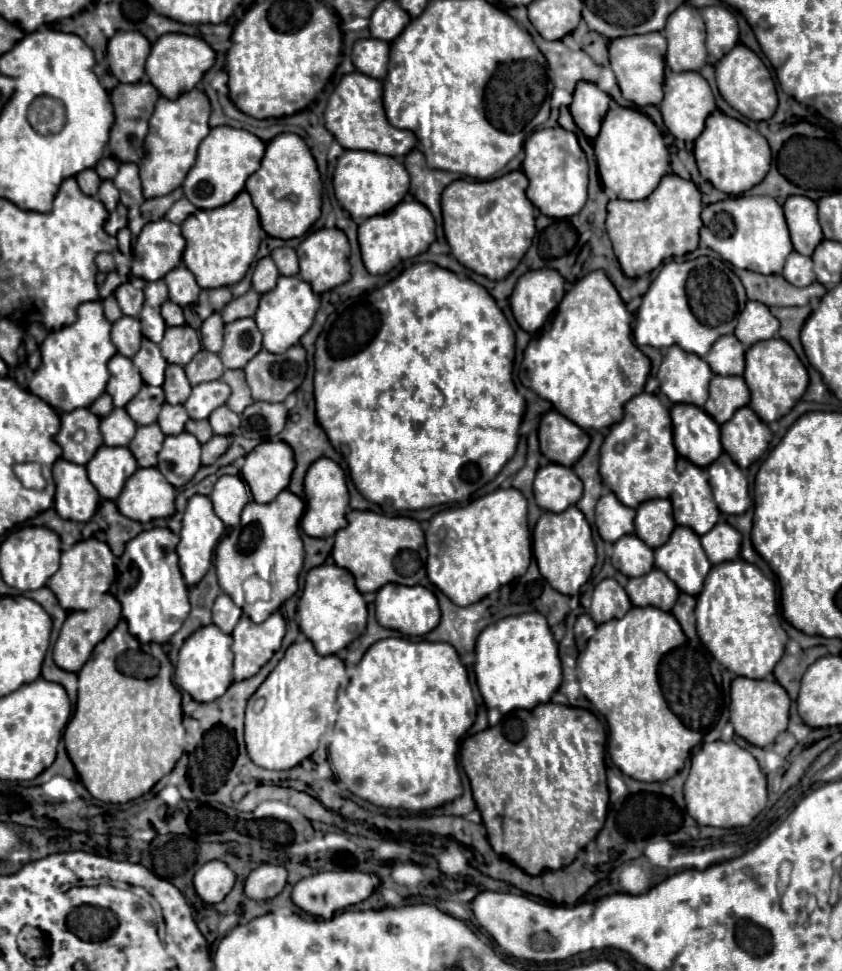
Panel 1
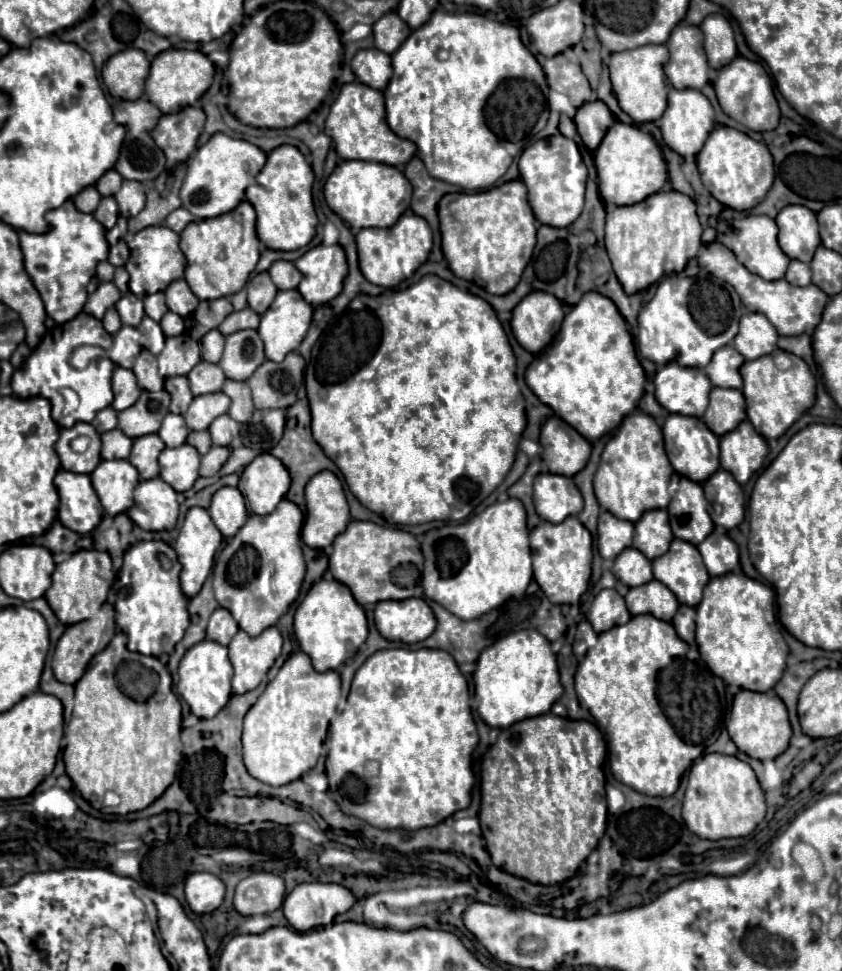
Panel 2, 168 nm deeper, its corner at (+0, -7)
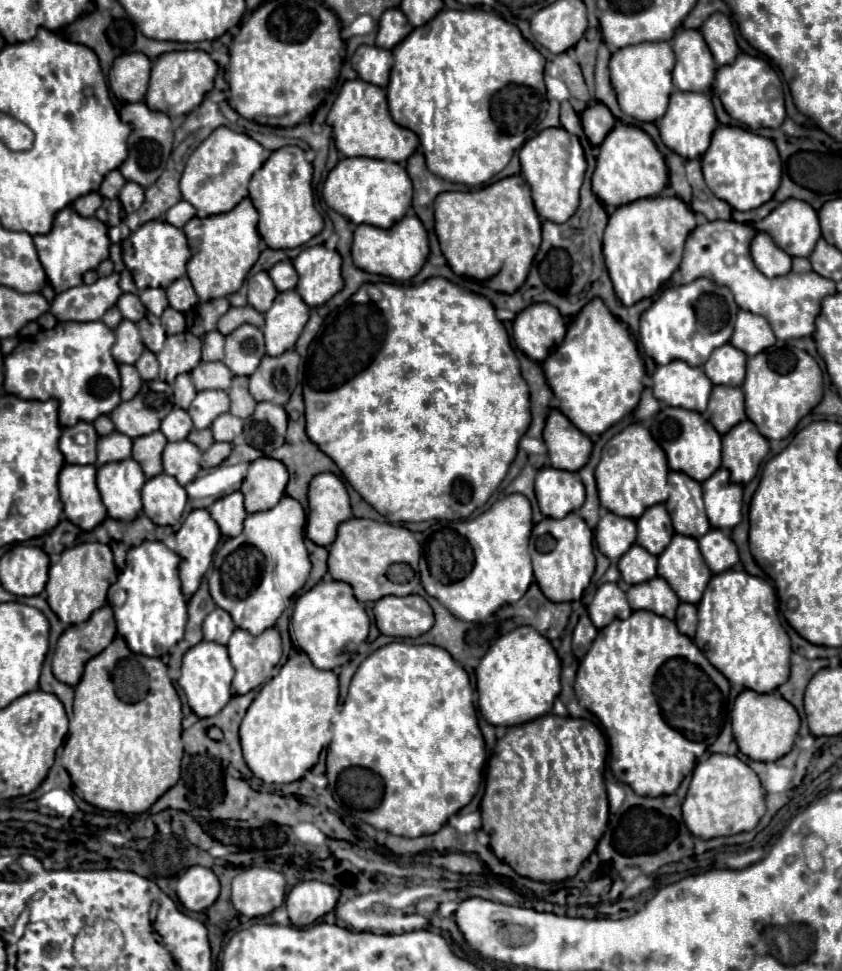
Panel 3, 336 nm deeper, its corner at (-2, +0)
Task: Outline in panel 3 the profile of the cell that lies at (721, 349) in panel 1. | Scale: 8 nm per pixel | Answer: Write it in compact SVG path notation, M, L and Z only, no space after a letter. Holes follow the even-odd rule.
M724 344L712 352L708 362L704 364L704 372L712 380L712 384L740 386L746 374L746 354L732 344Z

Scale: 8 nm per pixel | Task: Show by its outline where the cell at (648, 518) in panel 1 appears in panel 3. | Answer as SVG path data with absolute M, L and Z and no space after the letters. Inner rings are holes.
M664 504L650 506L638 520L638 538L636 544L644 546L650 554L660 554L674 536L672 520Z

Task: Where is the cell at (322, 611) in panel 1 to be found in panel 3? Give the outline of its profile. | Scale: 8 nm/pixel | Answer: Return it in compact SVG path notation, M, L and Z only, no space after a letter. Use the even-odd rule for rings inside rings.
M320 580L312 590L304 592L294 602L294 614L290 624L296 646L310 656L312 664L322 670L334 670L346 664L360 646L360 642L368 638L370 618L364 606L358 604L352 588L346 582Z

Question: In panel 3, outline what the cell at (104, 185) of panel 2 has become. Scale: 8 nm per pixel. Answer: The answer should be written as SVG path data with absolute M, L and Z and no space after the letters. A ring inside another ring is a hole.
M112 170L110 174L106 174L106 178L104 178L104 182L102 182L102 186L100 186L100 194L104 196L104 198L116 198L118 196L118 192L120 192L120 188L124 186L124 176L118 172L118 170Z

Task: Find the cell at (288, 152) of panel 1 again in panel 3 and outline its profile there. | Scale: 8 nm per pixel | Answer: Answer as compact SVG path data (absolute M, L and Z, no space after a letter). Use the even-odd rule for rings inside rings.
M284 146L270 154L250 182L250 200L260 214L258 232L270 248L298 248L314 238L324 226L322 216L314 208L312 164L298 146Z

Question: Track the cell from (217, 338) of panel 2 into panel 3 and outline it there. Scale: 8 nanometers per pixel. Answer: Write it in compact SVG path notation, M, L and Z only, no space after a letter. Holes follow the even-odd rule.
M218 330L208 332L202 338L202 360L212 362L212 360L222 360L222 358L224 358L224 336Z

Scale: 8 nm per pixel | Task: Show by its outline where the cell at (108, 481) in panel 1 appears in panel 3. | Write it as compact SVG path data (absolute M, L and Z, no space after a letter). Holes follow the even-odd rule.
M132 458L108 462L98 468L98 490L112 518L136 518L142 510L140 490L146 482L140 464Z

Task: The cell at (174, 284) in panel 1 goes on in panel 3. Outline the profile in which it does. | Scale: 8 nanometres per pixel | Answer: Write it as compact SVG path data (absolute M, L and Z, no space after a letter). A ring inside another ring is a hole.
M186 276L172 282L172 286L166 288L166 294L168 294L170 306L174 310L180 310L180 312L188 312L198 304L198 296L196 296L196 292Z

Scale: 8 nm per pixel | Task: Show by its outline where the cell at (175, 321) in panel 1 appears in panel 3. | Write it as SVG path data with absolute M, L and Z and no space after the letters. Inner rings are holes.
M166 308L164 314L160 316L162 320L162 326L166 330L166 334L178 334L178 332L184 332L186 330L186 320L184 320L184 314L174 310L174 308Z

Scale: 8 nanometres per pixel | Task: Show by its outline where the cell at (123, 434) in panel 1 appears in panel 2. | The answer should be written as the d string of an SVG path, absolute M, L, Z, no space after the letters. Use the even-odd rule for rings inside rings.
M112 429L102 435L102 459L128 459L132 439L126 437L120 429Z

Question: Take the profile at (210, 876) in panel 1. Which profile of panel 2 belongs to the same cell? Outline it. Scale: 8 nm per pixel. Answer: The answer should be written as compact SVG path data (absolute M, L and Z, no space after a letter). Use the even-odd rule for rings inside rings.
M192 873L184 885L184 897L194 913L212 913L222 905L224 883L212 873Z

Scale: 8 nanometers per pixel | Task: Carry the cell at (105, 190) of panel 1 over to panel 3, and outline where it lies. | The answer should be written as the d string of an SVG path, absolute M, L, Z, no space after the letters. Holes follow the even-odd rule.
M104 200L100 210L96 212L96 218L104 222L106 226L118 226L122 222L122 206L120 200Z

